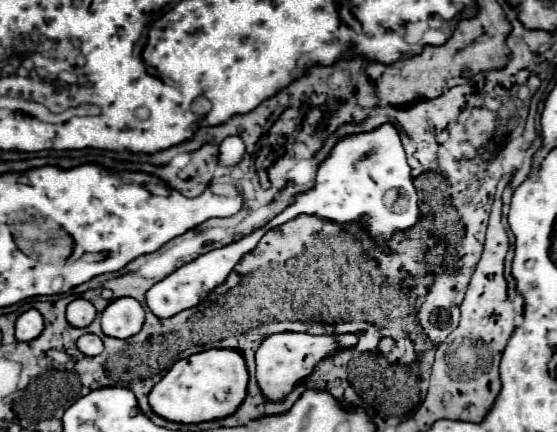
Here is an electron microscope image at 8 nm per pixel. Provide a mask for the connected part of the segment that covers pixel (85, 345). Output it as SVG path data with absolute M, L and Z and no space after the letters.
M83 334L79 340L77 340L77 348L87 354L87 356L97 356L103 352L103 342L99 336L95 334Z

